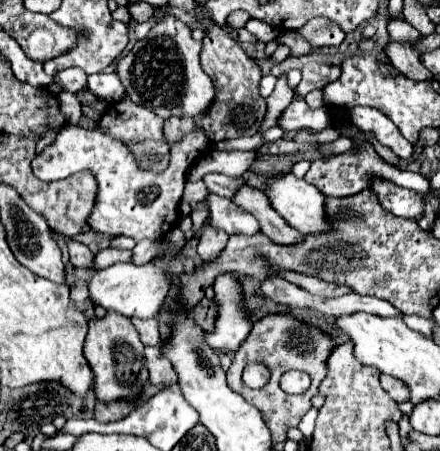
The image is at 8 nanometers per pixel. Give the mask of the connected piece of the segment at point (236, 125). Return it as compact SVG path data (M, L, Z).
M201 19L205 37L203 37L203 49L201 49L201 67L207 71L215 85L215 99L209 105L209 109L203 113L203 117L198 123L192 118L181 118L172 116L165 120L163 132L169 143L179 141L185 133L193 131L195 127L205 127L205 134L215 143L233 137L251 137L259 129L267 105L259 97L259 79L261 79L261 69L257 63L245 55L241 45L231 37L231 33L225 27L219 27L213 23L213 19Z

